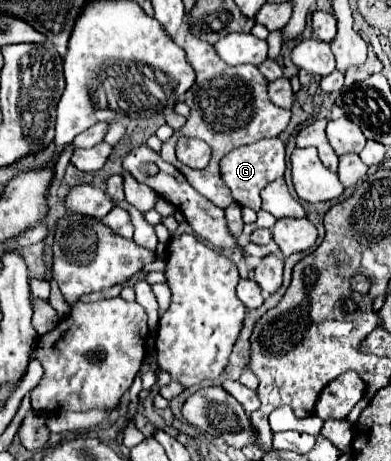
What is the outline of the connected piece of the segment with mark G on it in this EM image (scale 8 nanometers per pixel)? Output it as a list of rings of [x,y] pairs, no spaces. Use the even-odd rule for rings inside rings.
[[[263,138],[255,144],[247,144],[243,148],[231,150],[227,156],[223,156],[223,160],[219,162],[219,168],[221,168],[221,178],[229,186],[235,202],[239,206],[247,206],[259,212],[261,210],[261,198],[259,198],[261,190],[275,178],[283,176],[285,172],[285,146],[279,138]]]

